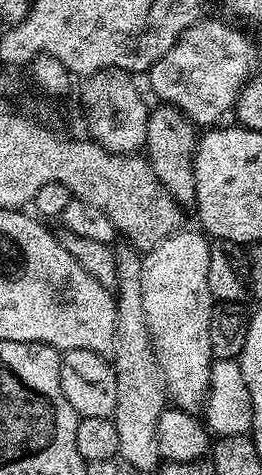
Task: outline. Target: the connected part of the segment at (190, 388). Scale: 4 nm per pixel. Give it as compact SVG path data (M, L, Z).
M181 229L166 237L154 249L150 249L140 260L142 265L142 309L146 309L146 325L152 335L156 349L156 364L160 366L160 377L171 406L181 411L196 413L204 406L208 394L210 369L213 365L210 349L210 313L214 306L207 266L210 265L210 243L199 230Z

